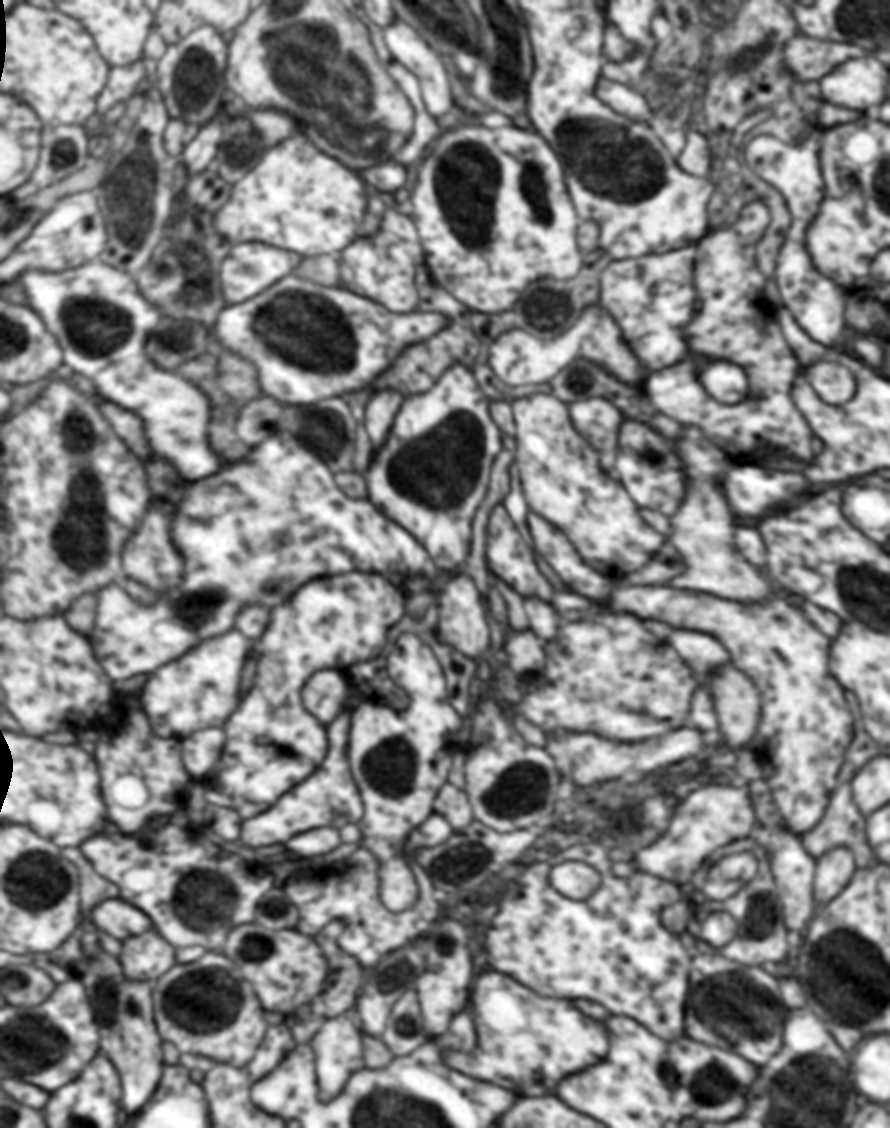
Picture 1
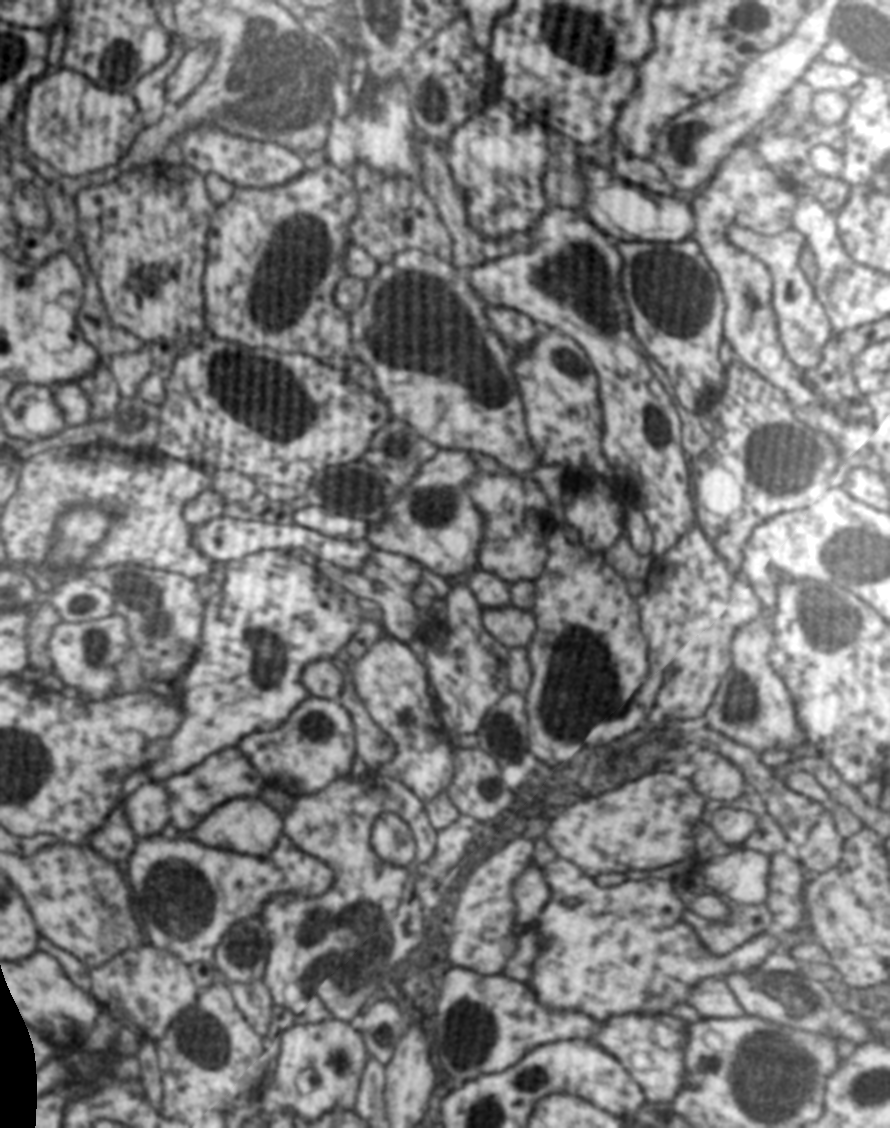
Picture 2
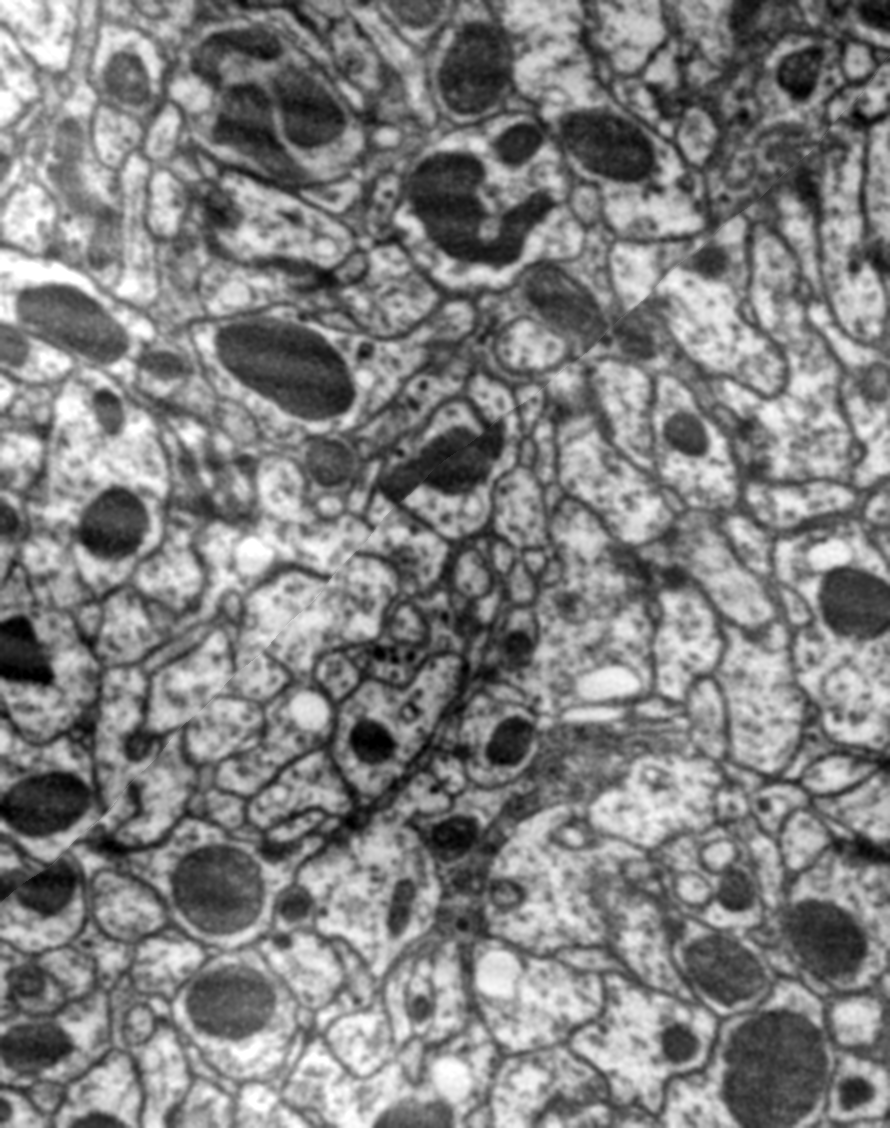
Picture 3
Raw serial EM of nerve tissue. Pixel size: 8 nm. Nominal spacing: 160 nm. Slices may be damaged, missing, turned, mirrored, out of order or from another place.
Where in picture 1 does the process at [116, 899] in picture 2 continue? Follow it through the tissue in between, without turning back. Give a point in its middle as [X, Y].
[117, 917]

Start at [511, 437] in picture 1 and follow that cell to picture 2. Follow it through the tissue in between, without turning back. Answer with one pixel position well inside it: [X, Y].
[421, 326]

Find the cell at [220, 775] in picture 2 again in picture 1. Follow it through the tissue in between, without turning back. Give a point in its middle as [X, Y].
[326, 799]

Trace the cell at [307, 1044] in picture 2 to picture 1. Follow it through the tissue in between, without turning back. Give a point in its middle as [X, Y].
[338, 1044]

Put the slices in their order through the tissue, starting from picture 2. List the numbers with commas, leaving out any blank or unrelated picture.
2, 3, 1

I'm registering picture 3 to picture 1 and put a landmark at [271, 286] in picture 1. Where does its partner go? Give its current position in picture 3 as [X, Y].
[250, 317]

